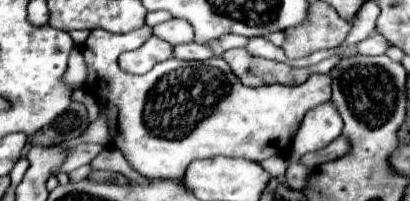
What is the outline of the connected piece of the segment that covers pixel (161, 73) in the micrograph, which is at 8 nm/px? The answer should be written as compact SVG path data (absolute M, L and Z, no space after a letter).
M149 26L137 28L137 30L127 32L127 34L113 34L113 32L107 32L107 30L93 30L93 32L89 34L85 46L83 46L83 56L85 56L87 68L89 68L89 80L87 80L87 86L89 86L91 92L95 92L95 94L101 98L99 104L101 104L101 110L107 114L107 118L113 120L113 124L117 124L117 134L113 136L113 146L117 146L117 148L125 154L125 158L131 162L131 166L133 166L139 174L143 174L145 178L149 178L149 180L161 180L161 178L175 178L175 180L181 180L181 178L185 176L187 166L189 166L193 160L199 160L199 158L233 156L233 158L247 158L247 160L259 160L259 162L261 162L261 160L267 160L267 158L271 158L271 156L281 156L281 152L283 152L281 146L285 146L285 148L291 146L291 140L293 140L297 128L301 126L303 116L305 116L311 108L315 108L315 106L319 106L319 104L331 100L331 88L329 88L329 86L331 86L331 78L329 78L327 74L313 74L313 76L309 76L307 82L303 82L303 84L299 84L299 86L291 86L291 88L281 86L281 84L249 88L249 86L243 86L241 80L239 80L237 76L233 76L229 64L227 64L223 58L211 58L211 62L165 60L165 62L161 62L159 66L153 66L147 74L141 74L141 76L123 72L123 70L119 68L119 64L117 64L119 54L121 54L121 52L127 52L127 50L131 50L131 48L139 48L149 36L151 36L151 28L149 28Z

